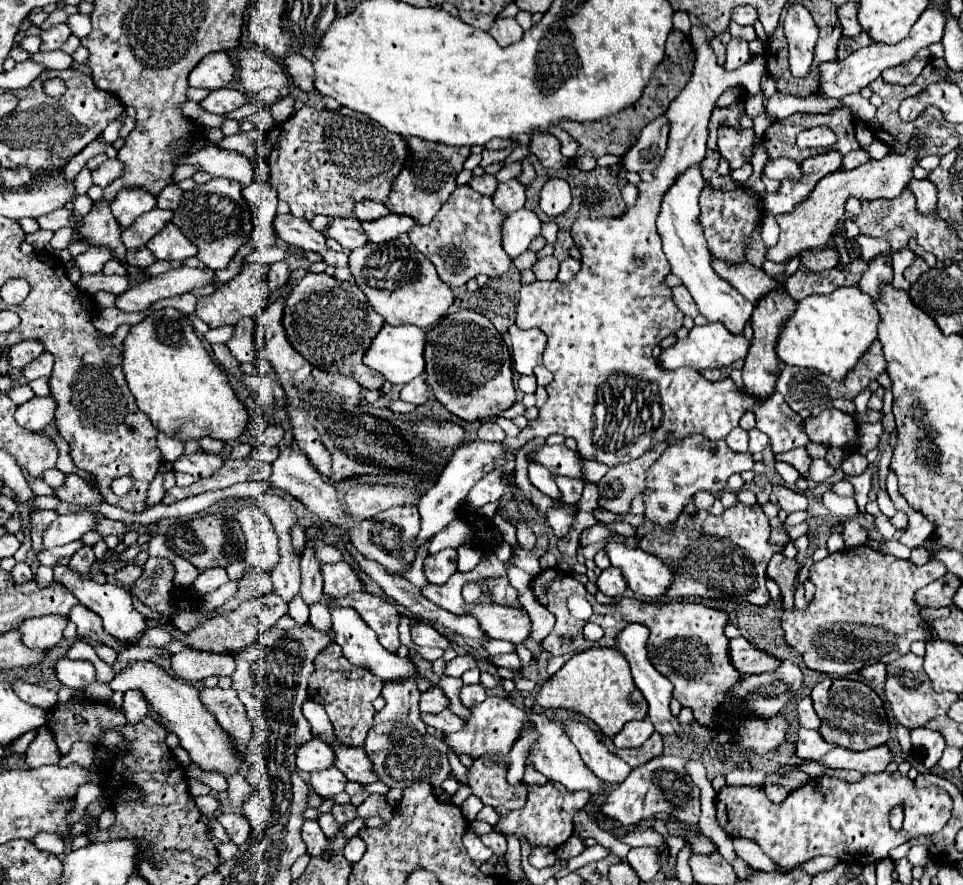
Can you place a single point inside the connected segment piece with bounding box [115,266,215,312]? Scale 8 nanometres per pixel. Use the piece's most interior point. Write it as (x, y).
(139, 298)

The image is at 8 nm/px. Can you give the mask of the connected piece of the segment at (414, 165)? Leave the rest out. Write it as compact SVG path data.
M407 138L407 142L411 148L411 162L407 162L403 174L399 174L395 180L395 190L391 190L391 198L385 202L385 206L393 214L407 214L415 218L417 224L427 224L439 212L439 206L449 198L451 190L455 190L455 178L463 170L463 162L471 154L471 148L443 146L423 138Z

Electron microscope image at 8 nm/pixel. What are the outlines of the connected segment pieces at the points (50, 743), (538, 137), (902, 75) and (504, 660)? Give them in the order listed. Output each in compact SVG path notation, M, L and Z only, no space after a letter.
M41 726L37 732L39 732L39 736L27 748L29 768L39 768L43 764L57 764L61 754L57 750L53 734L47 730L47 726Z
M549 132L547 134L533 134L531 142L529 142L529 152L535 154L545 168L553 168L553 170L559 170L569 164L569 158L565 158L559 152L559 148L561 148L559 140Z
M921 50L919 54L915 54L915 58L911 62L907 62L903 66L895 66L891 70L885 70L881 76L883 76L883 80L887 84L907 86L907 84L911 84L919 76L919 72L925 68L925 64L929 62L929 58L931 58L929 50Z
M513 652L513 654L505 654L505 656L487 656L487 660L499 668L509 668L515 672L521 672L521 658Z

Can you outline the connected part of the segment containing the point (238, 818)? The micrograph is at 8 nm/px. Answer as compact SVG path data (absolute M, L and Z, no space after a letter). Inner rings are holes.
M233 812L231 814L221 814L217 820L225 828L225 832L229 834L231 842L235 842L237 846L241 846L251 834L251 826L249 826L247 818L243 818L241 814L233 814Z

